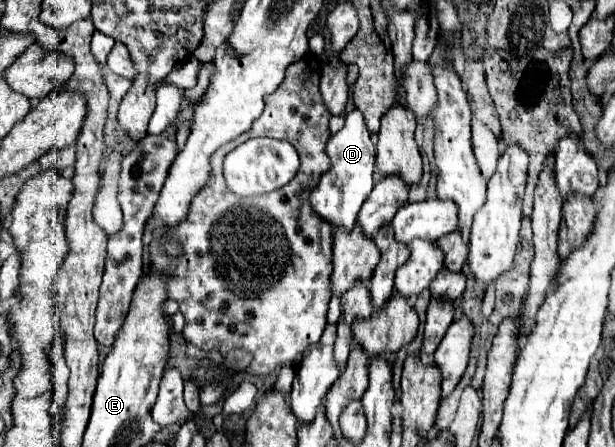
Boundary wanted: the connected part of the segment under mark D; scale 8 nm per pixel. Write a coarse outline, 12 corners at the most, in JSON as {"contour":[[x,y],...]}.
{"contour":[[358,109],[330,137],[332,169],[310,193],[332,227],[352,229],[376,149]]}

